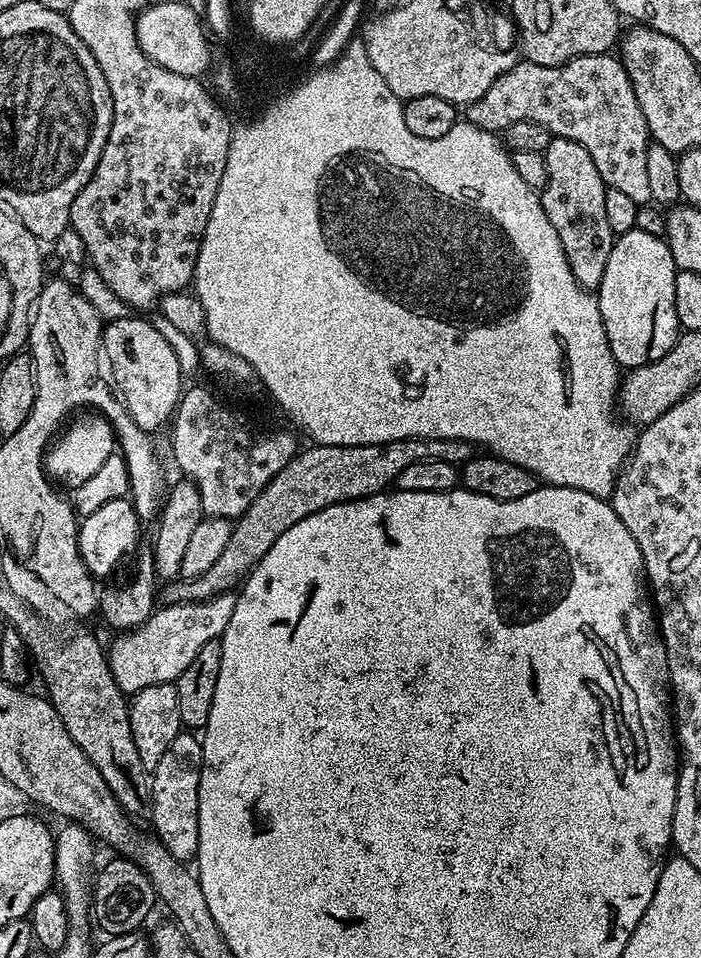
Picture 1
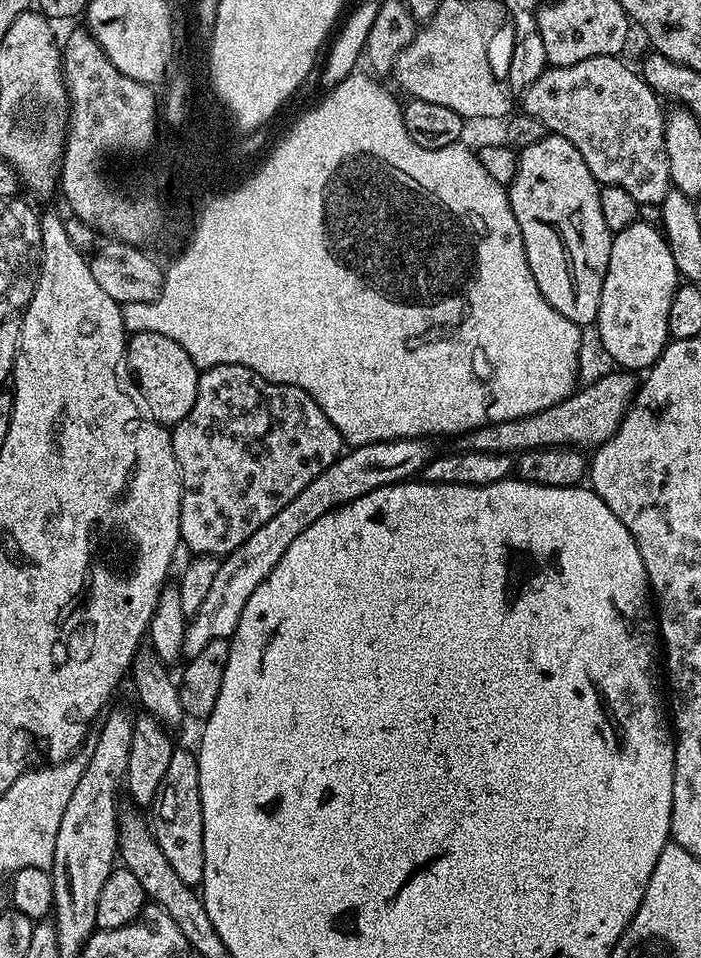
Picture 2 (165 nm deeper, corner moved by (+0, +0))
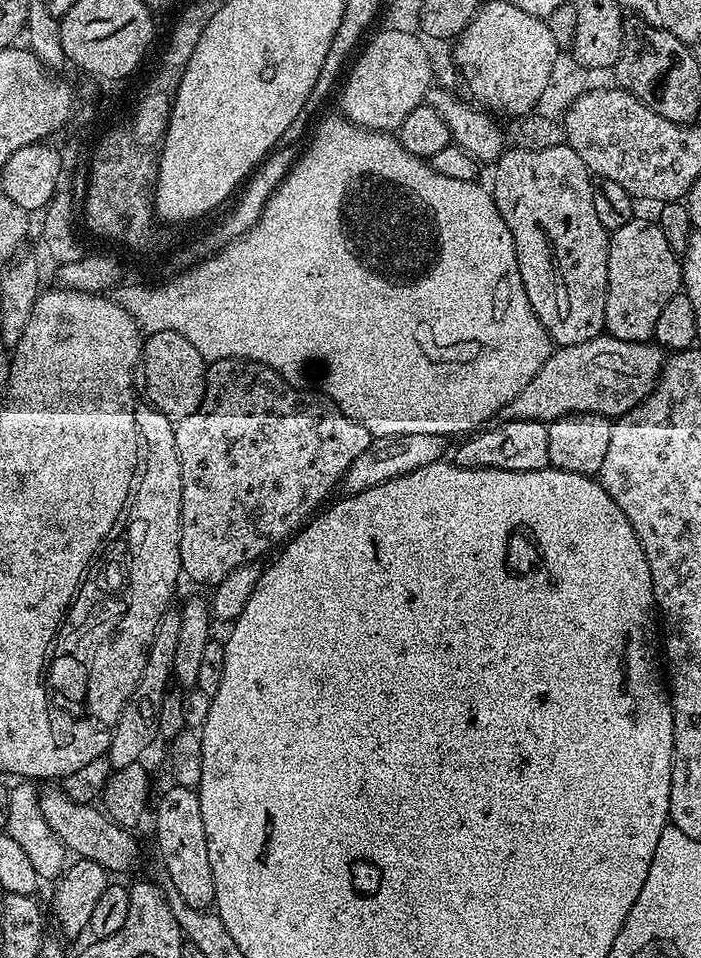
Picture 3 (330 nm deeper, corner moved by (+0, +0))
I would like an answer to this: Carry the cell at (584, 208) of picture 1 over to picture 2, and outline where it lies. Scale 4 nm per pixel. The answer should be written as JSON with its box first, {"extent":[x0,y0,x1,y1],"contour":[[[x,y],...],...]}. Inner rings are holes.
{"extent":[507,134,614,326],"contour":[[[545,134],[541,140],[534,142],[534,146],[519,149],[516,160],[517,172],[514,174],[511,184],[507,185],[507,189],[510,210],[514,210],[514,218],[518,218],[518,230],[522,230],[522,242],[526,250],[526,262],[530,266],[530,274],[534,274],[534,282],[538,282],[538,290],[542,290],[542,298],[546,298],[546,302],[550,302],[550,306],[554,306],[554,310],[558,310],[558,314],[562,314],[562,318],[570,318],[570,322],[581,326],[595,325],[602,294],[602,282],[606,282],[606,266],[610,262],[610,246],[614,235],[602,218],[601,185],[597,184],[594,174],[590,174],[590,166],[586,166],[582,154],[578,154],[578,150],[574,150],[574,146],[561,136]]]}

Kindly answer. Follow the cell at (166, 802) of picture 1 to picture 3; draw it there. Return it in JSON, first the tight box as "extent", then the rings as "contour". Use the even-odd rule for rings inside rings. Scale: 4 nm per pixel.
{"extent":[156,783,216,909],"contour":[[[173,783],[160,796],[160,805],[156,808],[156,848],[164,859],[163,871],[170,874],[170,882],[178,889],[178,894],[190,902],[190,906],[211,909],[216,902],[214,894],[214,874],[210,870],[210,854],[206,850],[206,830],[202,826],[202,806],[200,794],[195,788],[187,788],[181,784]]]}

